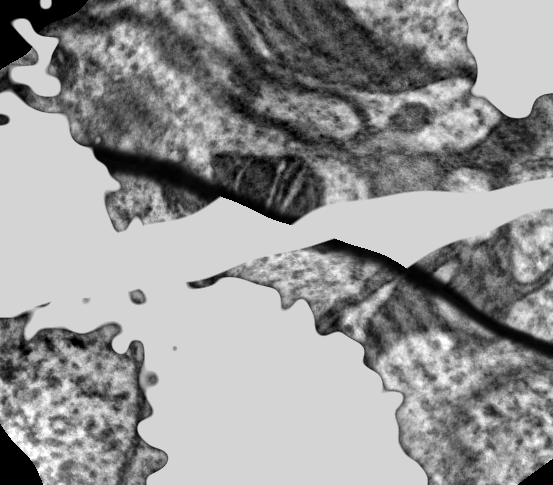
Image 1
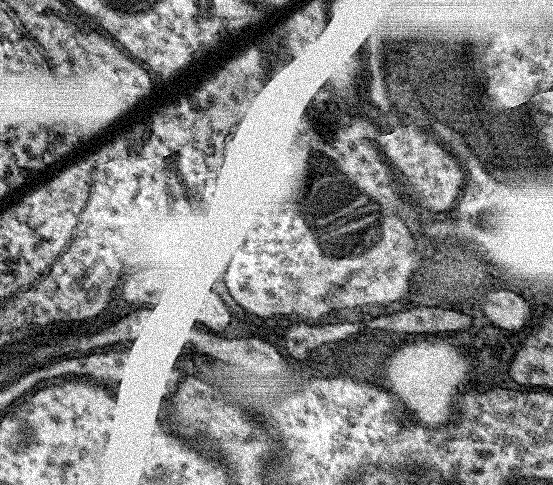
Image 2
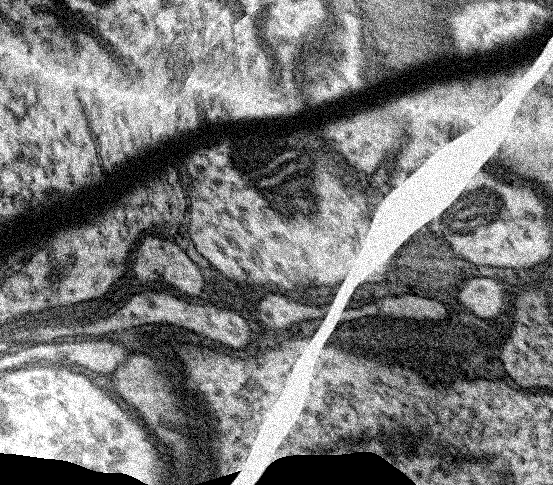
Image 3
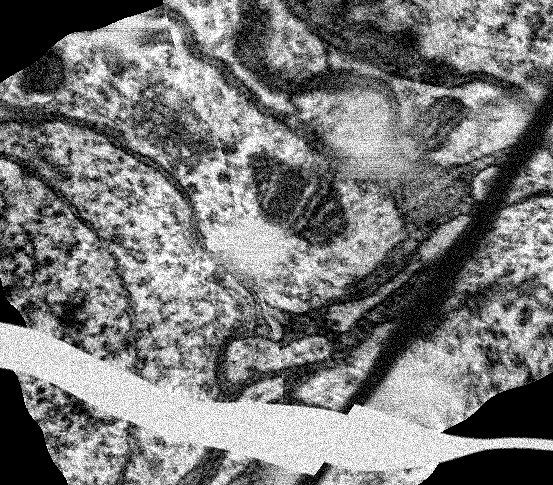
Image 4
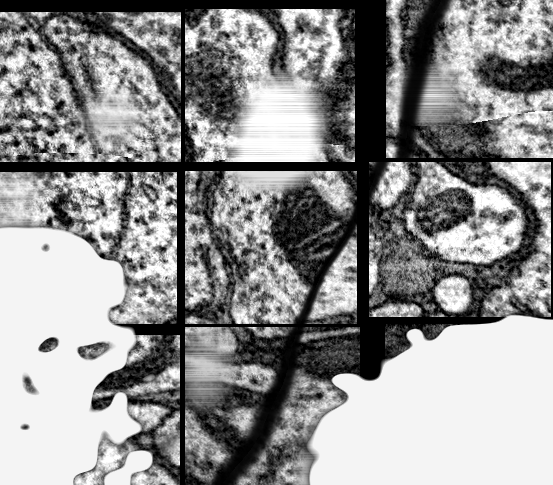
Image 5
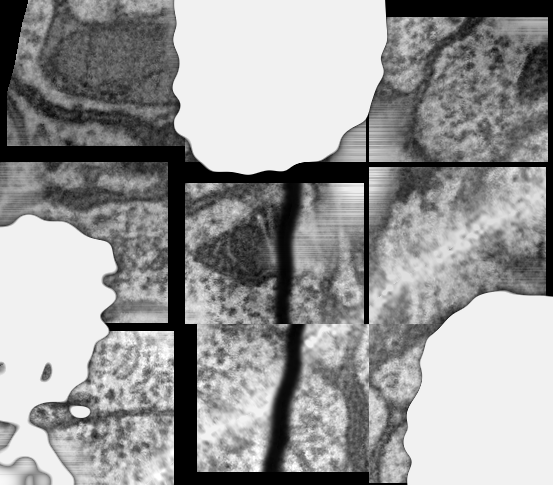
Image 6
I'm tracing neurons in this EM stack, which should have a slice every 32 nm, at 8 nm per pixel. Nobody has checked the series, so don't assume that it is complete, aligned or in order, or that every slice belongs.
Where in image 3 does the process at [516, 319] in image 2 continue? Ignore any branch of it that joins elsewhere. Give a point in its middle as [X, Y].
[484, 297]

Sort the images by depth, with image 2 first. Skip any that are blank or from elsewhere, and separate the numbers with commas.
2, 1, 6, 5, 4, 3

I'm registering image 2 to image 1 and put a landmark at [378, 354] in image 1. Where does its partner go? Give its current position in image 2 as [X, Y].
[312, 376]

